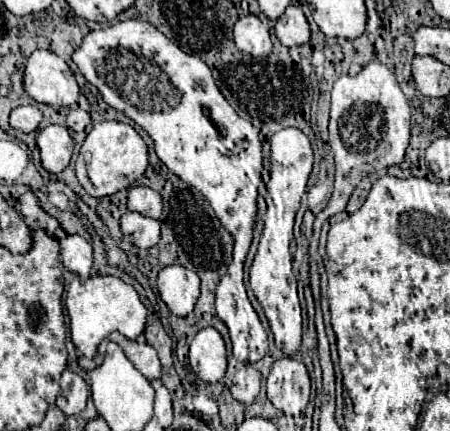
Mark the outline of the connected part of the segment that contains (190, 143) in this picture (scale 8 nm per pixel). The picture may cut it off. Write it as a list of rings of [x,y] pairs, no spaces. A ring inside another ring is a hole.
[[[127,19],[91,31],[83,39],[83,45],[73,53],[73,61],[111,107],[131,117],[151,135],[157,157],[169,171],[209,199],[223,227],[233,235],[233,261],[227,277],[217,285],[215,307],[217,315],[229,327],[233,355],[243,363],[263,359],[267,351],[267,333],[243,283],[243,265],[253,241],[263,171],[263,143],[259,131],[233,111],[203,59],[183,53],[147,21]]]

